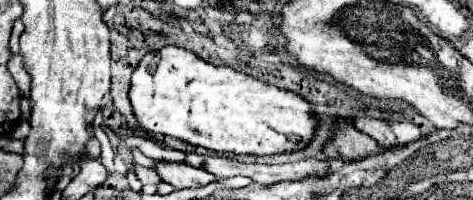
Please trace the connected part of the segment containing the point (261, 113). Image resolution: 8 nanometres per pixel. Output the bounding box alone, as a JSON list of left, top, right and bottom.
[128,45,316,155]

